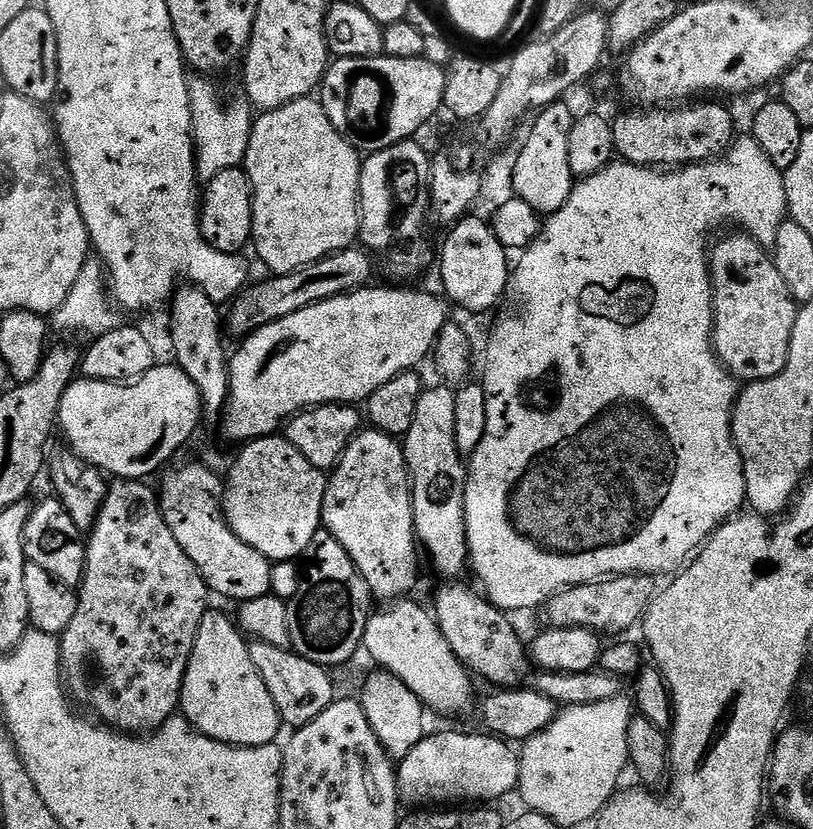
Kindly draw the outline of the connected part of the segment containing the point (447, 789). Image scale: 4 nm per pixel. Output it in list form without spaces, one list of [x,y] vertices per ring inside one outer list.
[[[440,732],[437,736],[432,734],[425,735],[422,742],[418,742],[418,746],[414,746],[414,750],[410,750],[410,754],[406,754],[404,760],[399,761],[396,768],[396,789],[400,792],[400,799],[405,805],[416,804],[412,806],[452,806],[455,800],[472,800],[468,802],[496,802],[492,800],[500,800],[508,791],[515,789],[520,782],[520,762],[515,751],[511,752],[509,745],[503,739],[497,738],[491,734],[483,734],[484,736],[471,736],[468,732]]]

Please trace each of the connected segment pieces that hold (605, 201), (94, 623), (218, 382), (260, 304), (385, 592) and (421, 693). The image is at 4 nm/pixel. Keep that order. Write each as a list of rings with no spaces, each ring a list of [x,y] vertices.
[[[745,138],[745,140],[737,139],[732,147],[728,149],[726,158],[709,160],[707,164],[676,166],[671,170],[660,171],[655,167],[643,168],[637,164],[613,162],[607,164],[602,170],[598,170],[598,174],[577,179],[572,185],[570,198],[566,198],[566,206],[562,206],[562,210],[553,212],[551,216],[547,217],[543,221],[538,238],[534,238],[534,242],[530,247],[523,249],[519,253],[520,261],[517,264],[515,261],[514,267],[510,272],[510,300],[512,296],[512,300],[516,305],[513,306],[512,313],[509,316],[504,316],[497,322],[496,329],[493,330],[492,337],[488,340],[488,349],[484,352],[484,377],[482,377],[482,383],[484,385],[484,393],[486,394],[486,434],[482,434],[482,446],[478,446],[478,450],[466,464],[468,485],[464,495],[464,517],[466,518],[470,568],[473,573],[476,571],[476,576],[480,579],[481,584],[479,587],[482,589],[483,595],[494,607],[505,614],[520,612],[523,608],[536,610],[544,605],[557,590],[572,588],[575,584],[594,584],[597,580],[615,578],[617,576],[631,576],[633,574],[659,578],[663,572],[668,572],[667,574],[675,573],[725,520],[732,519],[733,516],[743,509],[740,507],[743,506],[744,500],[746,504],[748,487],[744,481],[744,463],[740,457],[740,452],[736,449],[736,444],[732,440],[732,410],[736,407],[738,381],[721,364],[716,356],[716,349],[712,346],[712,326],[714,321],[712,318],[712,273],[710,271],[710,240],[708,244],[708,235],[715,228],[722,227],[729,220],[730,223],[737,224],[740,227],[737,229],[741,233],[752,236],[762,246],[770,246],[778,238],[778,230],[787,216],[788,203],[786,202],[784,173],[778,170],[778,166],[774,166],[774,162],[770,162],[770,158],[766,158],[766,153],[762,151],[762,146],[758,146],[756,140],[751,138]]]
[[[113,479],[108,485],[108,493],[96,523],[92,525],[86,536],[86,566],[84,567],[84,580],[78,589],[80,601],[78,610],[74,610],[74,619],[70,621],[70,626],[65,630],[63,636],[59,637],[60,642],[60,670],[63,683],[70,693],[71,699],[77,705],[81,704],[84,708],[89,708],[93,712],[93,717],[99,718],[107,727],[117,729],[125,734],[151,734],[157,732],[171,716],[177,715],[180,707],[180,691],[182,682],[186,674],[186,666],[190,662],[190,654],[194,650],[194,642],[198,638],[198,630],[205,612],[209,611],[210,593],[202,574],[186,558],[186,550],[178,546],[174,533],[170,526],[166,526],[164,511],[160,509],[160,501],[157,493],[147,488],[147,483],[138,480]]]
[[[195,286],[177,287],[170,301],[170,309],[172,308],[172,352],[176,355],[174,363],[177,368],[190,374],[190,382],[194,382],[194,386],[198,386],[200,401],[204,404],[203,415],[205,417],[219,417],[223,413],[230,390],[230,382],[228,381],[230,356],[227,351],[224,353],[225,333],[222,331],[222,312],[220,316],[216,307],[218,307],[217,301],[210,299],[201,288]]]
[[[353,246],[308,264],[305,268],[287,272],[285,276],[273,275],[268,278],[272,280],[264,280],[256,285],[253,283],[251,287],[235,297],[231,305],[232,313],[229,316],[227,313],[226,316],[227,331],[229,333],[232,331],[234,335],[240,336],[239,338],[247,338],[262,326],[286,318],[306,306],[326,302],[335,296],[345,296],[347,292],[357,292],[371,281],[368,280],[372,276],[371,259],[373,260],[373,257],[363,247]]]
[[[361,430],[356,433],[354,439],[348,444],[348,449],[344,452],[340,461],[338,461],[336,467],[331,469],[330,475],[328,476],[328,489],[322,502],[322,524],[327,532],[334,534],[334,538],[338,538],[338,542],[342,542],[342,550],[346,550],[346,554],[350,554],[356,571],[362,574],[369,593],[371,593],[375,599],[377,596],[380,600],[388,600],[384,602],[396,602],[411,593],[408,591],[416,584],[416,548],[418,552],[418,537],[416,527],[414,526],[412,484],[408,481],[408,467],[406,466],[406,458],[404,457],[404,445],[397,437],[387,436],[385,432],[377,432],[375,430]]]
[[[412,598],[393,603],[385,612],[369,615],[364,631],[363,651],[373,660],[373,665],[394,674],[424,704],[425,709],[454,716],[472,704],[472,680],[467,668],[450,650],[450,642],[436,625],[436,617]]]

